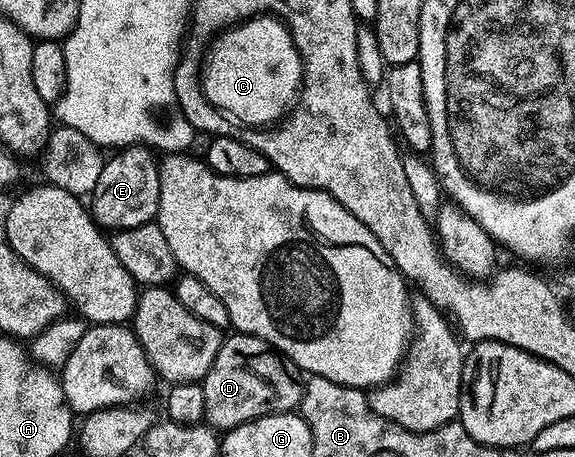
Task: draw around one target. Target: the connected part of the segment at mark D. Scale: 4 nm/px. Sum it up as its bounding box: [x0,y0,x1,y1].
[200,335,305,430]

